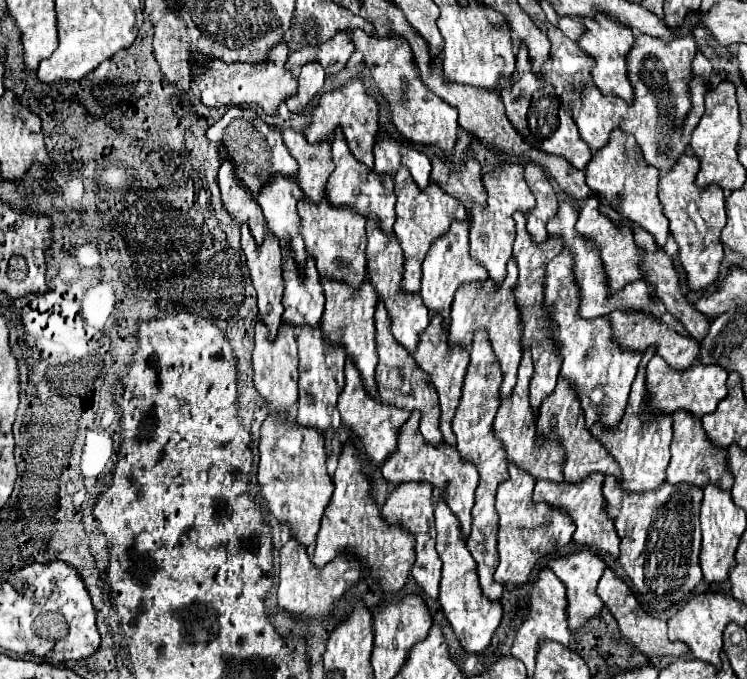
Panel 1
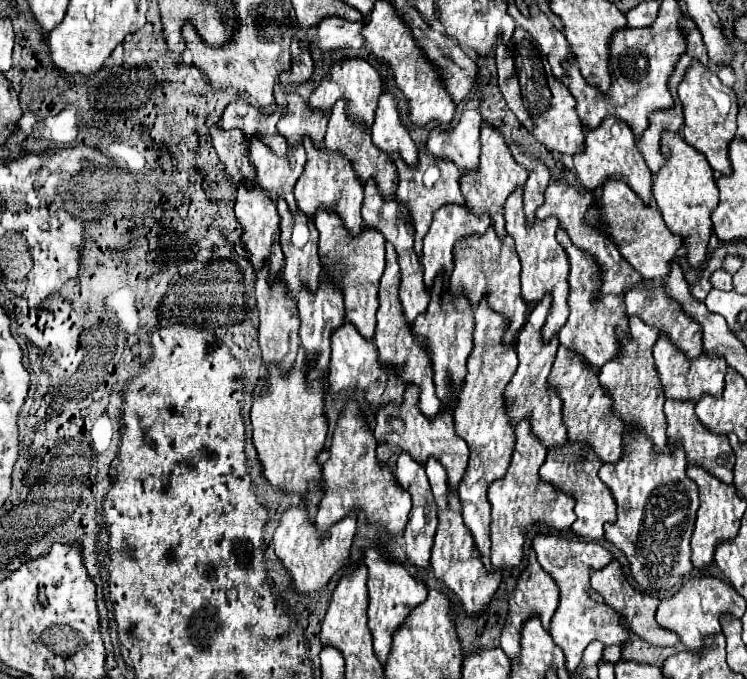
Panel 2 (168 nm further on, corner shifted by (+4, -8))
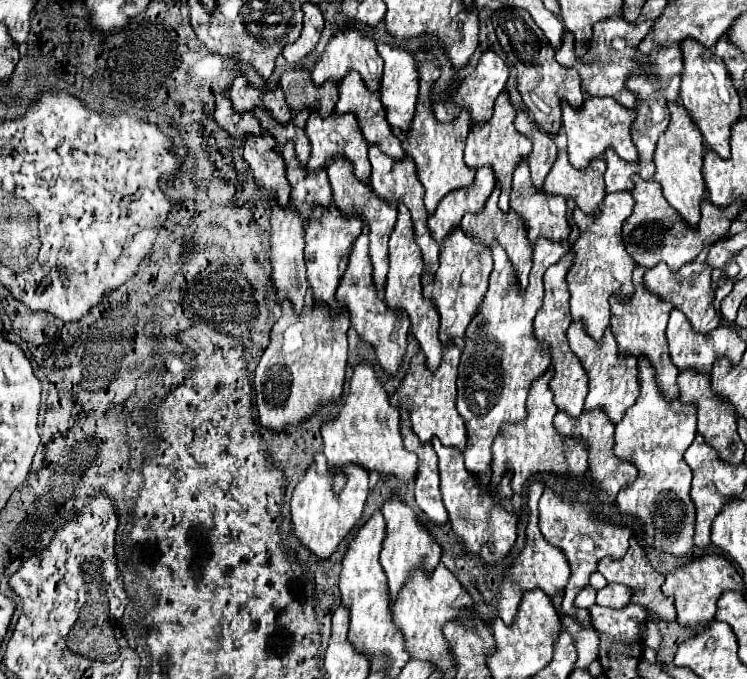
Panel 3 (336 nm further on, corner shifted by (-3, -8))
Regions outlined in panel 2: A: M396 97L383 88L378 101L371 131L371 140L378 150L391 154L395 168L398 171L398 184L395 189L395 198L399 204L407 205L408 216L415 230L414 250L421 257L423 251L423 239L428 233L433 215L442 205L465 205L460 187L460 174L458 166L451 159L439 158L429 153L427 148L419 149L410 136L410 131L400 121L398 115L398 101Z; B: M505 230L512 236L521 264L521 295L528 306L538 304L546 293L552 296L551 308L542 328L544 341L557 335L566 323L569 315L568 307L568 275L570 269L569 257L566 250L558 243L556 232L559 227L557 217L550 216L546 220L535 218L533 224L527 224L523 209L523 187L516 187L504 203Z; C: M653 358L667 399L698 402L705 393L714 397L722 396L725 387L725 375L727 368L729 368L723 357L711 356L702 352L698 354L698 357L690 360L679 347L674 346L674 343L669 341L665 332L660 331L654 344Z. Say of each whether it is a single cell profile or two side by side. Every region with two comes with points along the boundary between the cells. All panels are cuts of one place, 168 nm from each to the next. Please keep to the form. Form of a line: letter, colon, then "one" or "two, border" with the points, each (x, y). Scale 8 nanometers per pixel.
A: two, border (419, 149), (417, 151), (417, 163), (412, 165), (402, 159), (396, 151), (390, 153)
B: one
C: one

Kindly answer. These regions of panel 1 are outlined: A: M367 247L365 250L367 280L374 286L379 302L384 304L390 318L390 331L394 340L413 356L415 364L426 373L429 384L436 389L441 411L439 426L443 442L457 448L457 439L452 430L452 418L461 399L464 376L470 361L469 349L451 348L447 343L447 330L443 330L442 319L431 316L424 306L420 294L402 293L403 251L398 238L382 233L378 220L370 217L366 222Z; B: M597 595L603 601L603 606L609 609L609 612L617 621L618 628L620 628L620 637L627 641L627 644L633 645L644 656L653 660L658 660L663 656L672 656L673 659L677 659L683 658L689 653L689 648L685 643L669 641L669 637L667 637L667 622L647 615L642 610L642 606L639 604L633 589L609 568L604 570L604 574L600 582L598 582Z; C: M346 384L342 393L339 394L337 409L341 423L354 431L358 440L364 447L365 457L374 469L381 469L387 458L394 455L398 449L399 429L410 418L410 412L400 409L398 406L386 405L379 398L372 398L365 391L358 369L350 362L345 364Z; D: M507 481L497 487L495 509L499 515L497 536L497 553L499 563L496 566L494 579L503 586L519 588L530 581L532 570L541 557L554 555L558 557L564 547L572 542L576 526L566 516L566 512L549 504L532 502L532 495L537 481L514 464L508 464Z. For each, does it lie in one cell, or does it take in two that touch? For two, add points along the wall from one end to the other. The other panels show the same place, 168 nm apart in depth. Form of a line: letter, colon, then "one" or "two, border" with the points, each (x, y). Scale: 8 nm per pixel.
A: two, border (431, 316), (429, 322), (420, 333), (413, 356)
B: one
C: one
D: one

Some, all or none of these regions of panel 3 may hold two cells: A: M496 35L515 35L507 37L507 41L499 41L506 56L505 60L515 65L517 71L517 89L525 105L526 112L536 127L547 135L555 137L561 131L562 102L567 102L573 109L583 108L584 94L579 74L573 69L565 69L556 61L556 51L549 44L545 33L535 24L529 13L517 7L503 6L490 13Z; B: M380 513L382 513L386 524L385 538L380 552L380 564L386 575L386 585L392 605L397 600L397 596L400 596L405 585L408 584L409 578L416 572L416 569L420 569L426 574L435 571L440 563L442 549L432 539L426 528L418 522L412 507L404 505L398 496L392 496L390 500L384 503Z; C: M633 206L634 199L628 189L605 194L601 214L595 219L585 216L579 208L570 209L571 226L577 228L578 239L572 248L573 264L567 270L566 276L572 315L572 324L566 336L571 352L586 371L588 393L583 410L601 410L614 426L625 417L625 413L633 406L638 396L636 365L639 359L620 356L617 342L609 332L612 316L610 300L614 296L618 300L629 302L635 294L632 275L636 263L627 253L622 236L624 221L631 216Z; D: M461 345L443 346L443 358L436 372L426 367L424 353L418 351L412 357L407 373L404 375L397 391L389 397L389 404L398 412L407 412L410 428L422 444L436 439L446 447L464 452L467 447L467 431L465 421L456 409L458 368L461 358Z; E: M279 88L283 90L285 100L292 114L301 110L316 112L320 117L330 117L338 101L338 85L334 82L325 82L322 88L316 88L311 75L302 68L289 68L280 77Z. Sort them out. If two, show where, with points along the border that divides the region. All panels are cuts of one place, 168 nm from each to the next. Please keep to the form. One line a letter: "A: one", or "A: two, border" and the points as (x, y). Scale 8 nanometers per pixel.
A: one
B: one
C: two, border (572, 324), (578, 322), (584, 332), (591, 339), (598, 342), (608, 331)
D: one
E: one

